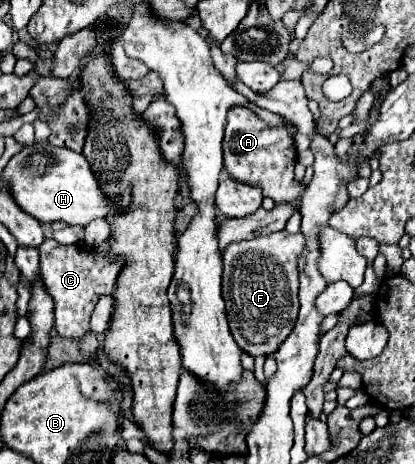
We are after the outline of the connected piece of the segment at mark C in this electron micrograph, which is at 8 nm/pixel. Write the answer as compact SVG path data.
M45 240L39 246L41 256L41 278L45 282L47 292L55 300L55 328L57 334L63 338L83 338L87 332L91 332L89 320L95 310L97 300L107 294L113 296L117 276L121 268L125 266L123 258L111 260L101 250L87 250L83 246L63 246L55 240Z

